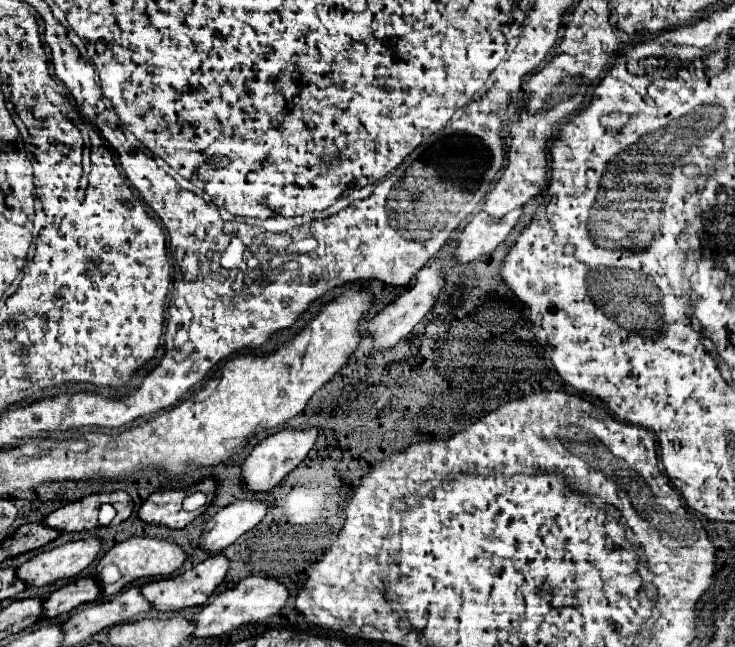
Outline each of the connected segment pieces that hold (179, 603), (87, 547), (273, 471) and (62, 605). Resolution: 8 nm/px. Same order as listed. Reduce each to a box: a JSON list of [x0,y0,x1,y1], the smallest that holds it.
[[141,554,229,612],[15,540,101,588],[241,428,319,492],[41,576,99,620]]

